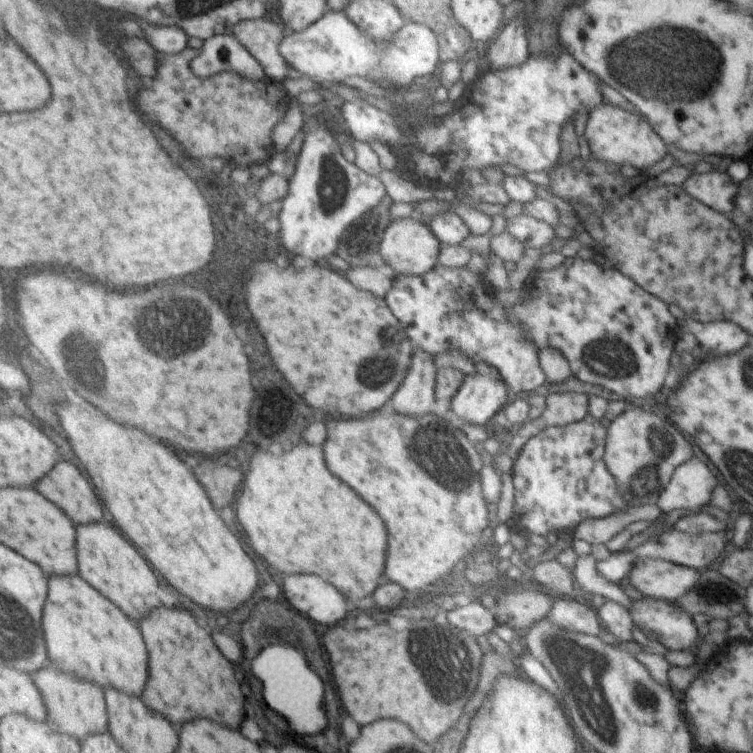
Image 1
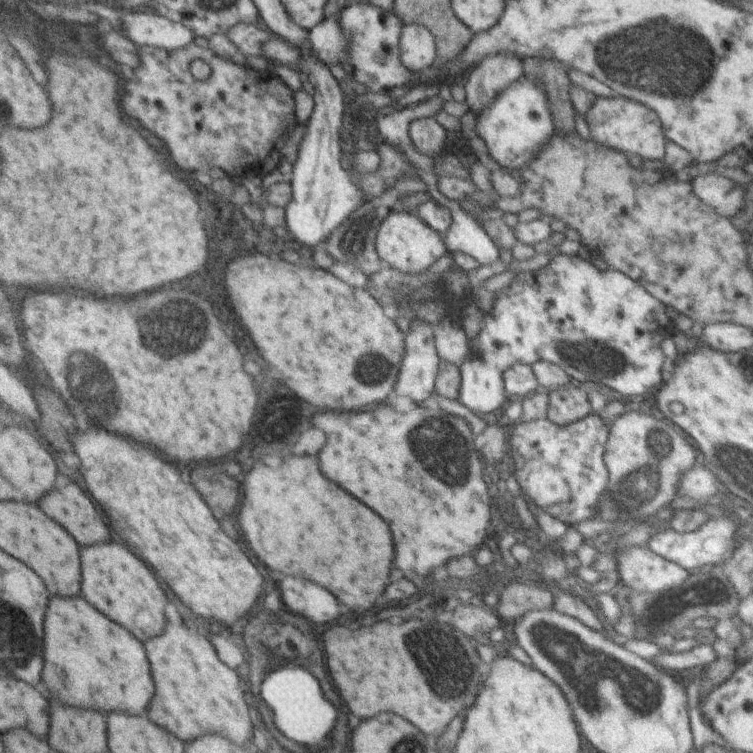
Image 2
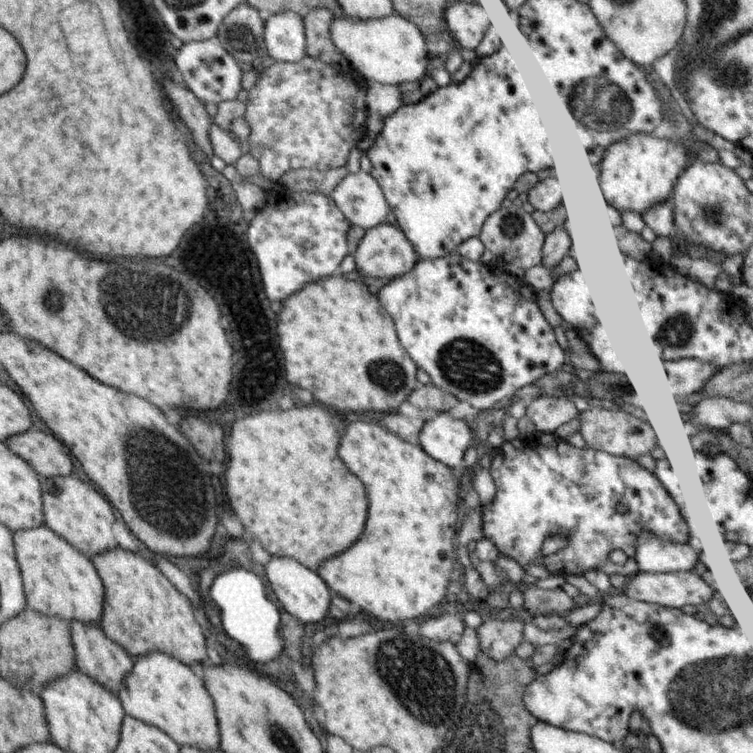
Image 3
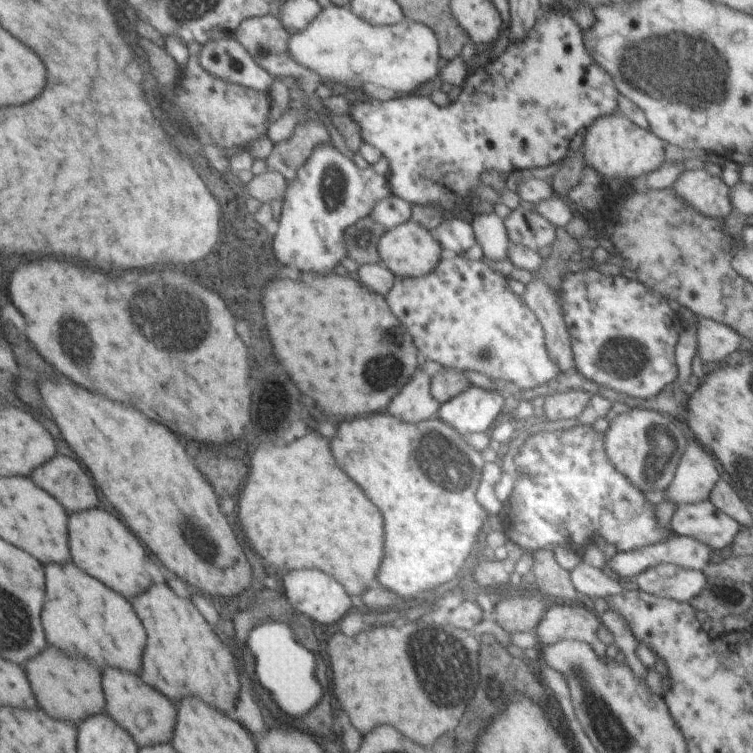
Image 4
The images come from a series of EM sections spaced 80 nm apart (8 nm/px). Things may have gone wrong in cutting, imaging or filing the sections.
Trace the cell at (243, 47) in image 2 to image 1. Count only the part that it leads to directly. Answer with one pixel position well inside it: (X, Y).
(261, 38)

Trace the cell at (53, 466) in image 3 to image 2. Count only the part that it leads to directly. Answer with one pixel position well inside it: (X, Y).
(71, 508)

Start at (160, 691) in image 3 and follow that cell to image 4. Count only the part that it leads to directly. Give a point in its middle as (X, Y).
(221, 752)

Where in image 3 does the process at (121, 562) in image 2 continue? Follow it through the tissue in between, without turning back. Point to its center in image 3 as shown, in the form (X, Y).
(72, 508)

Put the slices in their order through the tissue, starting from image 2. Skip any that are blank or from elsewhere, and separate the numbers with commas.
2, 1, 4, 3

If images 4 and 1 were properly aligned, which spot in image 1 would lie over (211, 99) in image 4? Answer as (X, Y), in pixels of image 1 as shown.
(211, 99)

